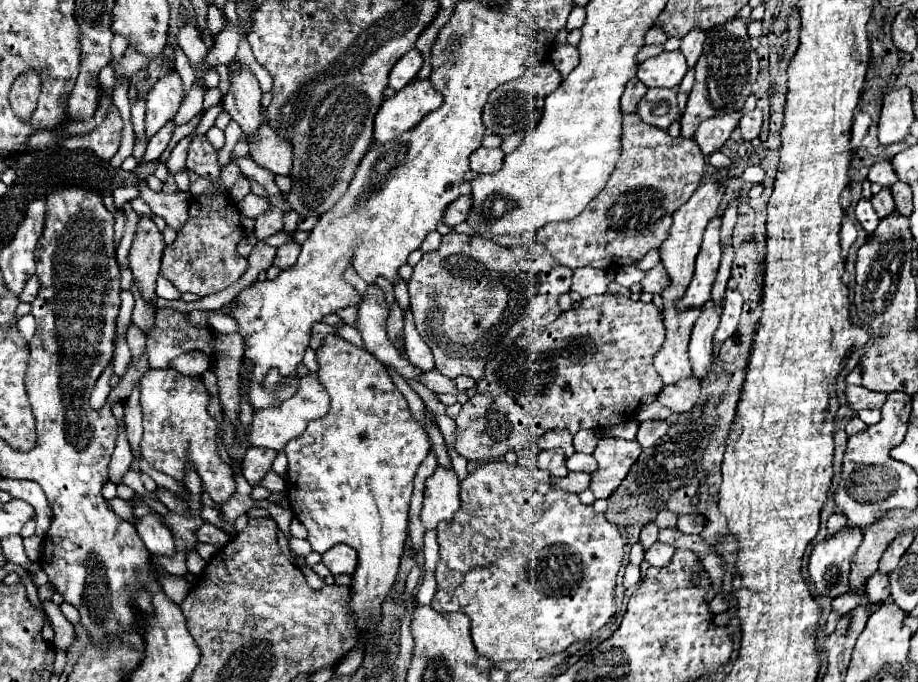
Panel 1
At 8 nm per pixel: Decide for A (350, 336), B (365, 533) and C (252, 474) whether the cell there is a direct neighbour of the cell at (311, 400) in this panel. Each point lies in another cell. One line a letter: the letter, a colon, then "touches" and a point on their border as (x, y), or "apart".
A: apart
B: touches (315, 418)
C: touches (265, 447)

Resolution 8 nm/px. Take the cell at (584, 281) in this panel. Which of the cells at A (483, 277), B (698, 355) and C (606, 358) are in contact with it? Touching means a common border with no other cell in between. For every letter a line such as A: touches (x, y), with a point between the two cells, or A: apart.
A: touches (571, 279)
B: apart
C: touches (595, 294)

